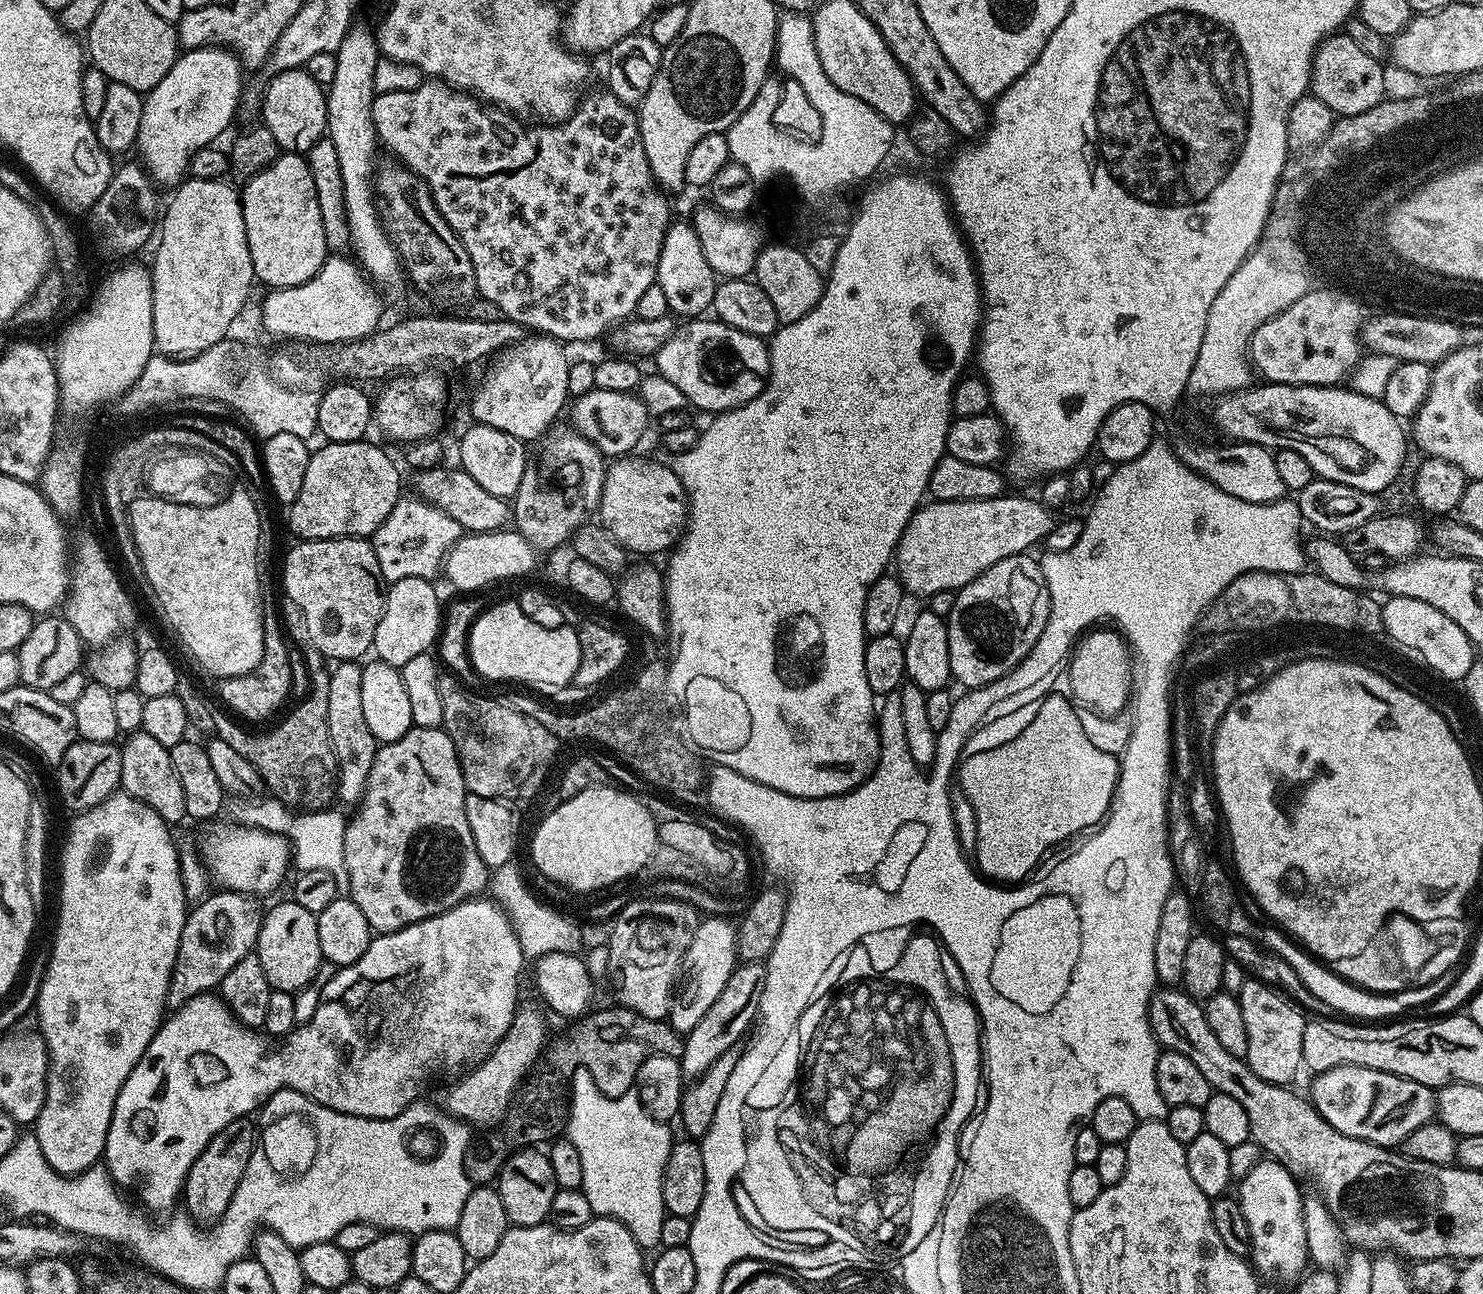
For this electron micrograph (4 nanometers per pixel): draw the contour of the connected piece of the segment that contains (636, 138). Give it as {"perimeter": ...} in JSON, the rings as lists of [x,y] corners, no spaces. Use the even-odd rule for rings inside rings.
{"perimeter":[[[428,78],[423,82],[425,84],[420,84],[409,92],[381,91],[372,101],[372,121],[379,143],[383,147],[385,144],[396,155],[393,157],[399,163],[418,173],[427,182],[442,218],[446,218],[450,230],[454,230],[462,246],[466,246],[466,254],[470,254],[477,293],[494,302],[505,314],[505,320],[513,320],[525,330],[550,336],[561,342],[596,340],[600,335],[601,339],[610,329],[629,319],[635,313],[642,293],[650,290],[650,286],[656,283],[662,242],[668,233],[668,225],[674,220],[671,210],[668,209],[669,197],[664,189],[657,185],[650,170],[650,162],[646,162],[646,150],[642,146],[637,113],[629,105],[622,103],[612,91],[603,90],[604,92],[590,93],[585,100],[583,97],[567,120],[536,122],[533,128],[527,128],[520,121],[523,119],[517,118],[513,113],[496,106],[485,106],[476,96],[463,90],[454,90],[451,84],[442,80]]]}

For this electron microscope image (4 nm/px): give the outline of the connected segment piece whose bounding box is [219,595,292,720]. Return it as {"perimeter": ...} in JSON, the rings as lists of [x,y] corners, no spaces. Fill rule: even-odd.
{"perimeter":[[[265,595],[263,597],[264,605],[262,606],[262,634],[264,635],[264,649],[262,650],[262,658],[258,662],[258,666],[256,669],[251,672],[250,674],[246,674],[245,676],[225,676],[223,679],[219,681],[220,684],[220,700],[222,703],[225,704],[226,707],[229,708],[227,711],[231,713],[233,717],[241,716],[244,720],[268,720],[271,718],[272,715],[275,714],[276,711],[279,710],[280,707],[283,706],[284,703],[288,700],[288,695],[292,692],[292,656],[288,653],[288,644],[290,648],[290,640],[284,637],[284,628],[280,625],[280,608],[276,605],[276,600],[272,596]]]}

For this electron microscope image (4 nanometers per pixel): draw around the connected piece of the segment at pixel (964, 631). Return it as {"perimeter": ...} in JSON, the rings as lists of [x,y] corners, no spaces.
{"perimeter":[[[1021,554],[1002,558],[1002,562],[994,562],[994,566],[974,578],[974,582],[956,592],[954,610],[950,610],[946,618],[952,680],[969,689],[981,688],[1002,678],[1030,654],[1034,642],[1038,642],[1042,630],[1046,630],[1046,618],[1050,618],[1050,590],[1044,581],[1037,557]]]}

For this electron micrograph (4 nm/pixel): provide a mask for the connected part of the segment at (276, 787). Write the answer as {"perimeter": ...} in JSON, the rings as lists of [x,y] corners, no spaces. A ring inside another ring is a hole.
{"perimeter":[[[303,630],[297,632],[294,644],[295,647],[296,644],[300,647],[300,652],[304,655],[304,664],[308,667],[308,680],[312,683],[312,693],[277,728],[272,728],[261,736],[250,737],[248,744],[240,741],[240,732],[231,724],[233,721],[227,715],[219,716],[208,705],[207,698],[188,681],[188,678],[181,678],[176,683],[174,694],[186,709],[189,725],[195,731],[197,728],[200,732],[212,732],[208,734],[218,733],[219,739],[236,745],[238,754],[242,754],[242,758],[246,758],[246,762],[250,762],[254,770],[258,770],[258,774],[264,780],[265,789],[285,807],[300,812],[322,812],[337,799],[336,755],[326,726],[330,664],[322,650],[318,650],[318,646],[310,642],[307,632]],[[219,728],[220,732],[216,732]]]}

